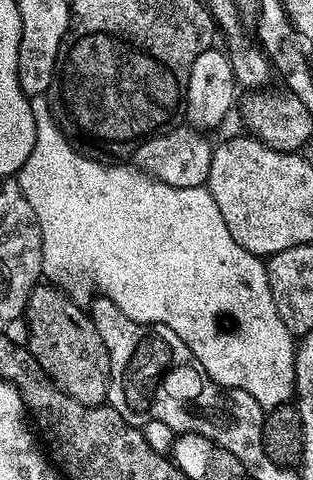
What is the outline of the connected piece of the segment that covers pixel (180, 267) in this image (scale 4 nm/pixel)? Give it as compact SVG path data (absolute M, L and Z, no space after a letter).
M46 96L30 97L32 118L36 118L36 142L32 146L32 154L28 154L28 162L24 162L24 166L16 177L18 188L24 194L24 198L28 198L28 206L32 206L42 231L42 276L47 281L54 282L57 281L58 272L70 272L73 270L74 264L79 264L94 279L95 286L102 291L99 293L114 303L121 312L128 314L128 318L141 324L152 324L174 331L180 338L180 342L184 342L184 346L188 346L188 350L192 350L192 354L196 354L200 366L204 366L206 373L215 377L219 384L230 390L252 394L252 398L256 398L256 402L260 402L263 410L291 403L294 396L296 337L293 332L288 330L288 326L284 326L284 318L280 318L280 310L276 310L276 302L272 298L272 290L270 289L270 279L266 273L267 265L264 263L263 257L254 256L243 246L240 246L235 238L232 238L209 189L206 186L200 188L168 186L164 182L152 178L141 168L131 166L129 163L127 163L128 165L101 164L100 161L93 160L90 156L81 156L70 145L70 140L62 133L61 126L54 121L48 101Z

